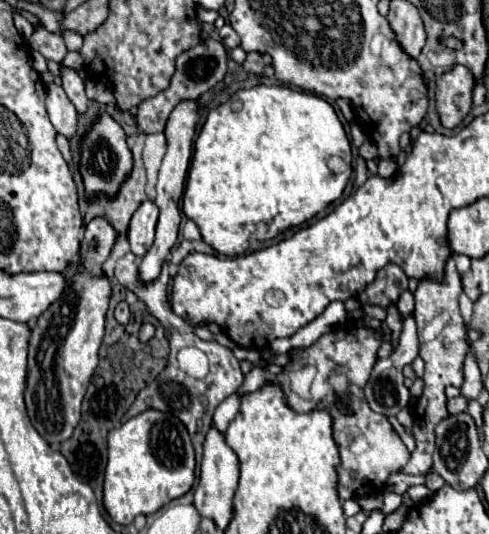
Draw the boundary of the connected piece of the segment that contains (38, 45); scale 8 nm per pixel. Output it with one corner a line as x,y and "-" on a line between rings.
38,24
34,28
34,34
32,38
28,40
30,48
38,50
46,60
54,60
54,62
62,62
64,56
66,56
66,44
64,44
64,38
60,36
60,32
48,32
44,28
44,24

